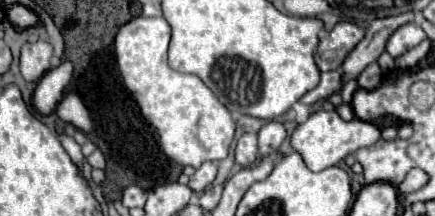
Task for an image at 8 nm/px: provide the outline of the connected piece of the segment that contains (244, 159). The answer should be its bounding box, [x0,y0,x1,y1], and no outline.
[236,133,258,167]

